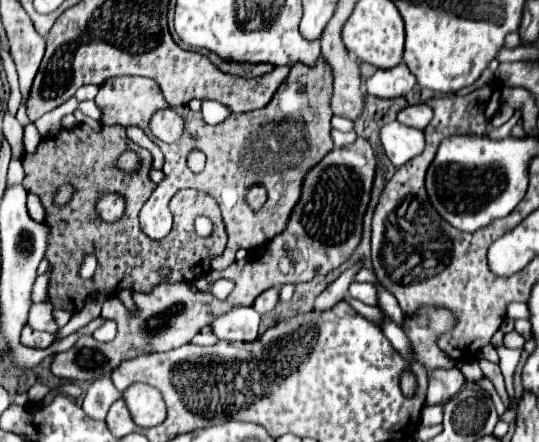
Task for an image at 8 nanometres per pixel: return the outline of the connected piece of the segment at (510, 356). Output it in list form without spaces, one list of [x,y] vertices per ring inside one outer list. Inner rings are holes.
[[[502,347],[497,349],[497,352],[499,356],[499,367],[504,377],[506,391],[512,399],[514,407],[518,407],[520,401],[522,401],[522,397],[516,395],[514,392],[513,375],[519,362],[522,349],[509,349]]]

